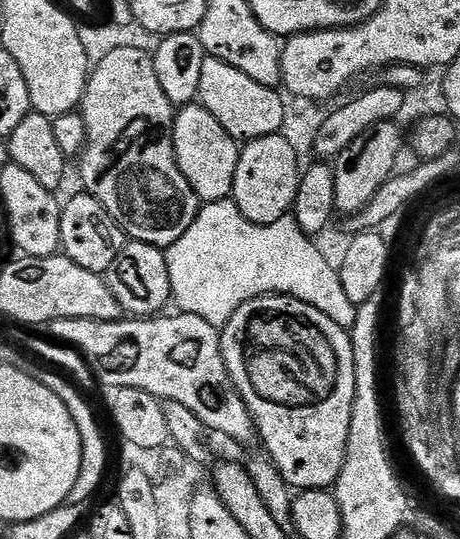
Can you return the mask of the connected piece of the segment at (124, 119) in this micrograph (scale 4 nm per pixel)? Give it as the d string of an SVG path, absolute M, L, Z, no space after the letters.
M126 46L98 59L87 75L81 113L87 133L87 147L78 163L79 174L83 177L82 189L103 205L105 212L113 216L128 239L160 248L172 246L181 240L189 224L193 224L199 214L201 203L175 159L171 133L177 110L161 89L161 80L157 80L154 57L137 46Z

